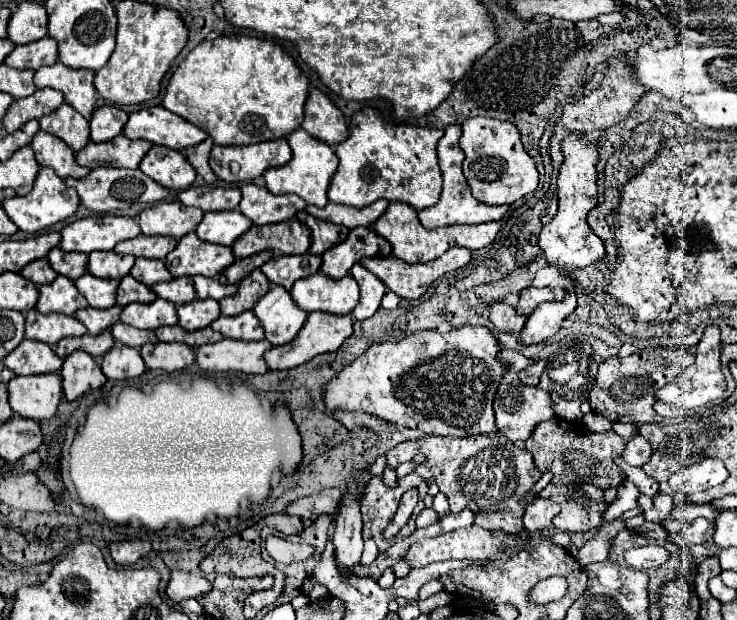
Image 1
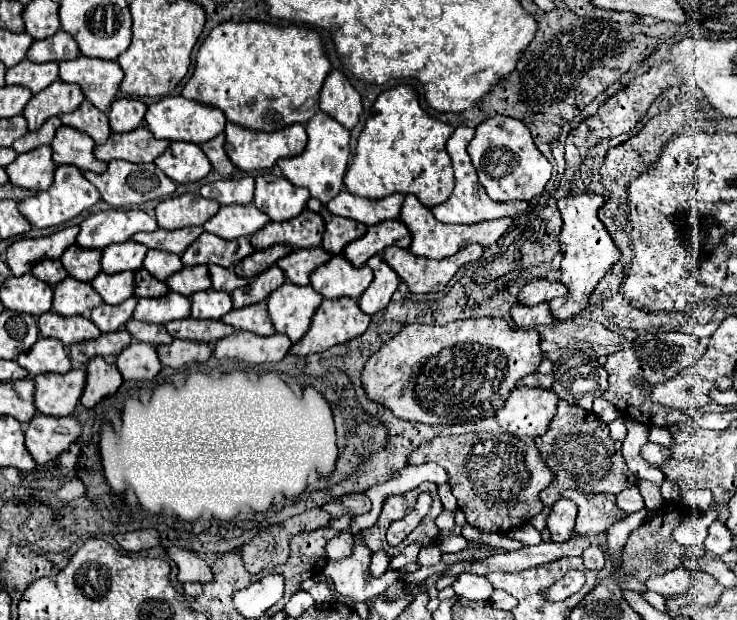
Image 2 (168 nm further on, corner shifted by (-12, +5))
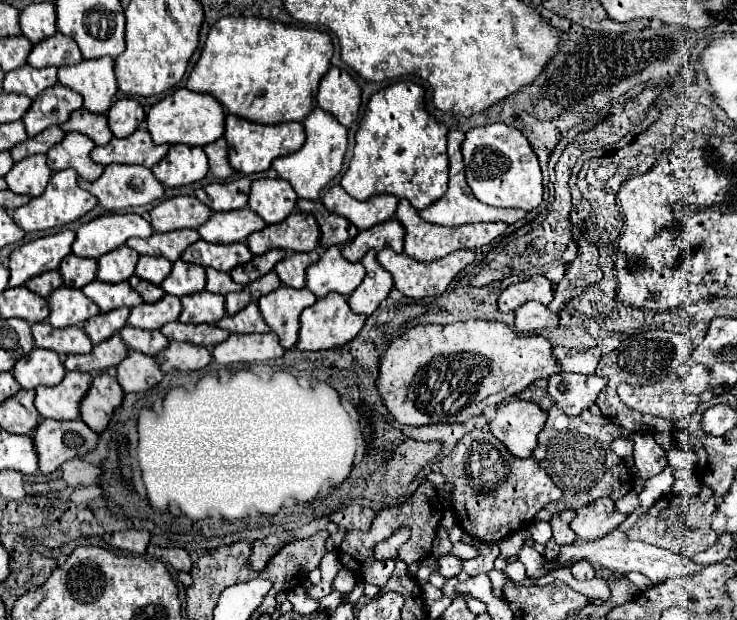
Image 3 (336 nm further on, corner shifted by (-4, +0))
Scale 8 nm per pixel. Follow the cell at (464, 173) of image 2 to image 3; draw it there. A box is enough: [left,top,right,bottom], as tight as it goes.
[418,130,526,226]

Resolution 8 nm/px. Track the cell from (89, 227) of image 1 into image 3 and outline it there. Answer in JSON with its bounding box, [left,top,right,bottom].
[72,214,152,260]

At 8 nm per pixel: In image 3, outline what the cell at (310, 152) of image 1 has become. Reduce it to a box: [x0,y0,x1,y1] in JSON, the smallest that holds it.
[272,108,348,200]

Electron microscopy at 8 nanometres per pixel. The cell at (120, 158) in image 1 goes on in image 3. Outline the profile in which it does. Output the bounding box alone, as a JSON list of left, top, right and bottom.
[92,128,168,168]

